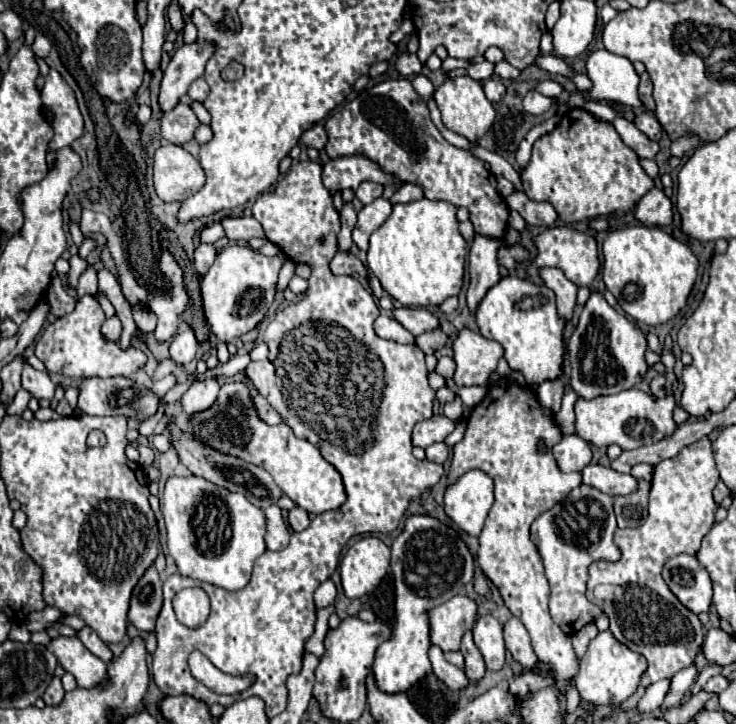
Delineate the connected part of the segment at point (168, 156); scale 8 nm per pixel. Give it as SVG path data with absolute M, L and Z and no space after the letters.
M161 145L153 155L153 179L159 199L185 201L205 183L201 163L179 145Z

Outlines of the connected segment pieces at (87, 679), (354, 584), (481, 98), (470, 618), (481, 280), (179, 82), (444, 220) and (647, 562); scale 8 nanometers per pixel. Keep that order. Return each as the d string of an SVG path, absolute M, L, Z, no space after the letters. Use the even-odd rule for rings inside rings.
M59 635L51 639L47 649L57 657L59 665L77 679L79 687L95 687L107 679L107 663L95 657L77 637Z
M375 535L359 539L341 559L341 585L349 599L371 593L387 575L391 551Z
M471 77L447 79L441 87L435 89L435 101L437 101L437 107L439 107L441 115L443 115L443 125L449 131L455 131L455 133L467 137L473 143L479 137L483 137L491 129L491 125L495 121L495 109L491 105L491 101L485 97L481 83L471 79Z
M457 595L443 605L431 609L431 637L433 645L443 651L457 651L461 639L467 631L473 629L477 621L477 603L467 595Z
M475 235L475 241L469 251L469 289L467 289L467 307L475 315L479 303L487 291L499 283L499 263L497 263L499 241L489 237Z
M207 41L183 45L181 49L175 51L175 55L171 57L171 61L163 73L163 81L161 81L161 89L159 89L161 115L175 109L179 99L187 93L189 85L195 79L203 77L205 65L213 53L215 53L215 45L207 43Z
M419 199L407 205L395 205L391 217L371 235L371 245L367 251L367 267L379 277L383 289L405 307L439 307L447 297L459 295L463 287L467 243L459 233L457 207L447 201Z
M701 437L683 447L675 457L657 463L651 479L647 521L641 527L615 531L615 545L621 551L619 561L599 561L589 567L589 599L593 599L609 617L613 637L647 659L647 671L641 677L643 687L673 677L679 669L691 665L703 645L703 623L671 593L661 571L673 555L695 555L699 551L701 539L715 523L715 511L719 505L713 501L711 491L717 481L719 471L713 461L709 437ZM597 585L599 601L593 593Z

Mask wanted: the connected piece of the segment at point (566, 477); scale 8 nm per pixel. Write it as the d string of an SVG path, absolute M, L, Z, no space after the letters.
M515 383L491 385L489 387L487 397L479 405L475 405L473 411L471 411L471 417L467 421L465 437L453 447L449 483L453 483L457 477L461 477L467 469L483 469L485 473L489 473L489 477L493 477L493 481L495 481L495 503L491 507L489 517L485 521L485 527L479 535L479 565L481 565L483 573L497 585L497 589L499 589L505 605L511 609L511 613L515 617L519 617L523 621L523 625L527 627L537 657L541 661L551 663L551 667L555 671L555 677L557 677L557 687L563 693L563 687L565 687L567 679L575 677L575 673L579 669L577 667L579 663L577 663L573 647L571 647L571 637L567 633L563 633L559 629L559 625L555 625L555 621L549 615L549 585L547 585L547 579L545 579L543 561L539 557L539 551L529 537L529 527L531 527L531 523L535 521L537 515L551 509L573 487L581 485L581 475L579 473L563 473L559 469L555 457L551 455L551 451L539 453L539 441L543 441L551 449L555 445L555 441L561 439L561 431L557 429L553 417L549 413L543 413L539 403L535 401L535 393L531 393L527 389L529 389L527 385L519 387Z

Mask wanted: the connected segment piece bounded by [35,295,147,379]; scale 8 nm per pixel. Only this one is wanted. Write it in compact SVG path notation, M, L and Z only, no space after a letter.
M83 297L77 301L77 307L71 315L59 317L55 323L47 325L37 341L35 355L45 363L47 371L59 371L65 377L129 377L135 371L143 369L147 363L147 355L129 345L127 349L119 347L119 341L111 341L101 333L101 325L105 321L105 313L95 297Z

